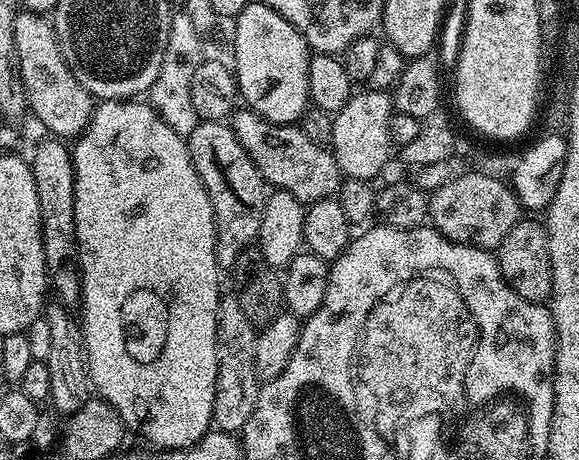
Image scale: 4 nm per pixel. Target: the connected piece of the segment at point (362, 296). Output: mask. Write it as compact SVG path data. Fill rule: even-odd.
M368 226L363 229L360 237L349 239L346 250L337 260L331 261L328 269L328 285L326 298L322 298L322 306L314 310L312 316L303 321L298 338L298 346L290 358L292 368L287 372L304 372L304 368L296 368L296 364L304 364L308 360L308 352L316 352L316 348L336 348L340 340L348 340L348 344L358 344L361 331L370 310L387 292L392 292L405 280L413 280L415 276L425 274L443 274L450 278L457 292L471 310L480 338L476 345L476 353L472 355L470 366L464 379L464 395L470 401L484 406L505 394L519 398L526 405L526 412L534 412L534 420L542 422L550 408L550 392L554 392L552 377L556 367L556 327L552 321L551 311L544 304L535 304L522 298L504 281L502 270L498 266L495 255L487 248L475 248L469 244L455 244L447 240L441 232L431 226L418 228L394 228ZM312 336L312 348L304 344Z

